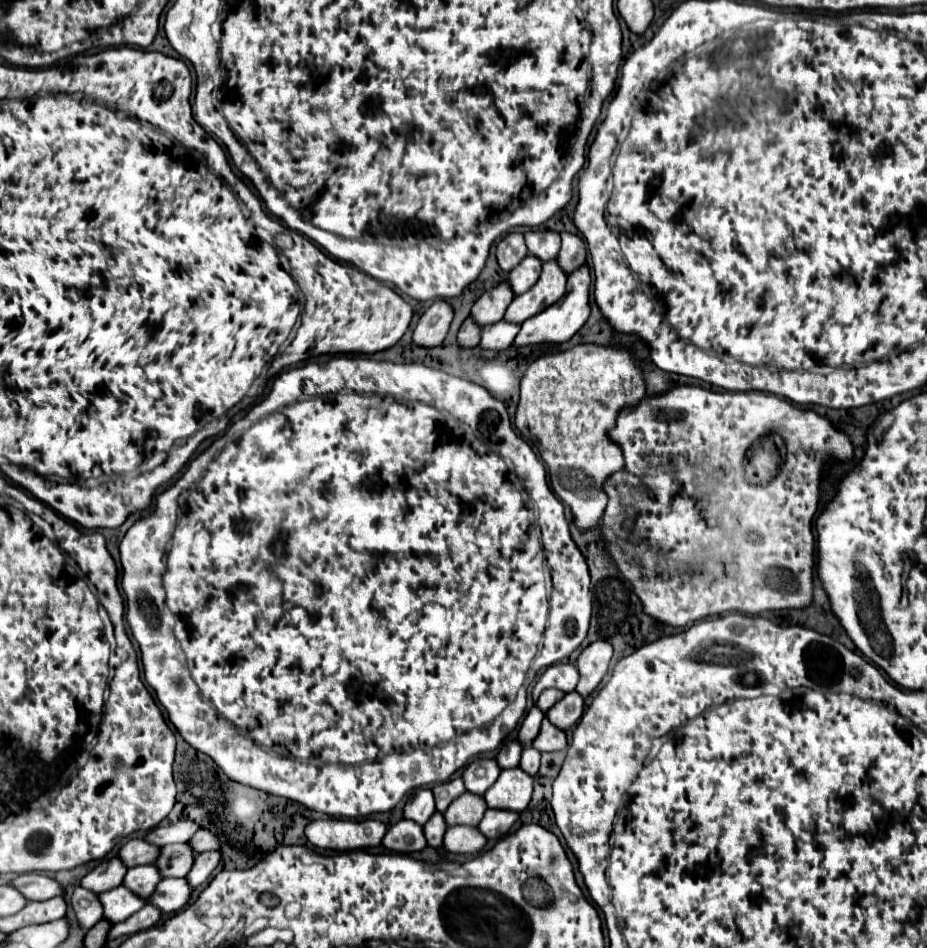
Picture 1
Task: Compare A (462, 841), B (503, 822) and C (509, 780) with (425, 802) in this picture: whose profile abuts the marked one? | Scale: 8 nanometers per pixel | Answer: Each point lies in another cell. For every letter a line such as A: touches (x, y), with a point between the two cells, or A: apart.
A: apart
B: apart
C: apart

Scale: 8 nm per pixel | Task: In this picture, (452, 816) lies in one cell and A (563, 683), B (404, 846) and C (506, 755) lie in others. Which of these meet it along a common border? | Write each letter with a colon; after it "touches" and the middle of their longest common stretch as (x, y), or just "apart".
A: apart
B: apart
C: apart

